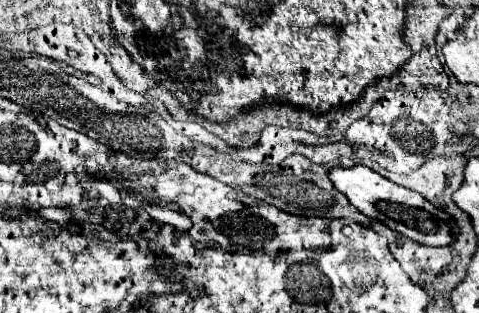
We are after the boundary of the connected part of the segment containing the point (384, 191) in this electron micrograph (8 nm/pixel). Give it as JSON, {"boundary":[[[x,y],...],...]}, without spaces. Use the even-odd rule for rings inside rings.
{"boundary":[[[355,165],[349,169],[333,167],[329,171],[329,179],[331,179],[333,187],[339,189],[339,193],[343,193],[349,199],[349,203],[355,209],[359,209],[363,215],[367,215],[369,219],[381,221],[389,229],[393,229],[421,245],[445,245],[451,241],[451,229],[455,227],[451,215],[433,207],[419,193],[391,183],[389,179],[375,173],[373,169],[369,169],[365,165]]]}

